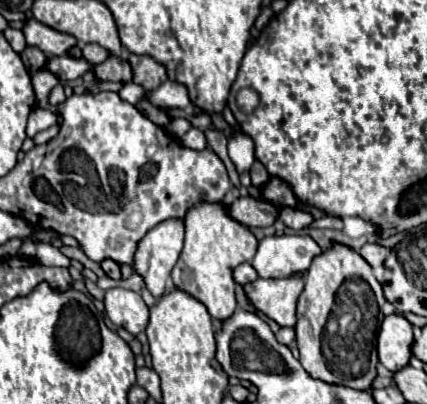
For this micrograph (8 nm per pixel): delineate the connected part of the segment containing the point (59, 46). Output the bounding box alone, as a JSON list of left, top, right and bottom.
[22,18,76,56]

